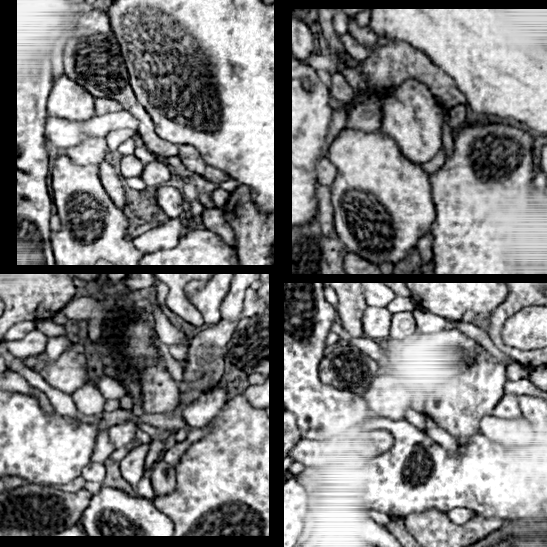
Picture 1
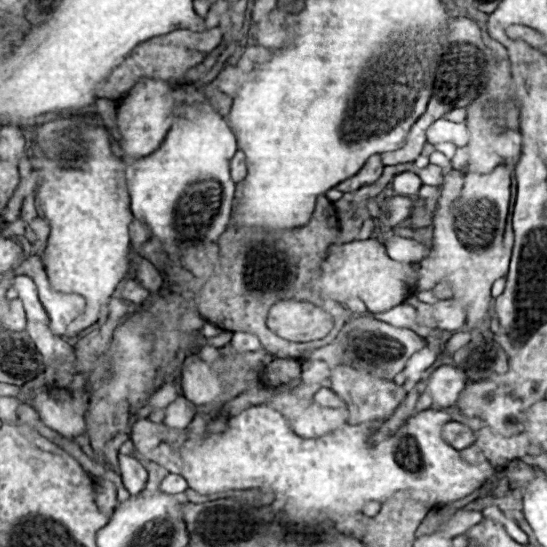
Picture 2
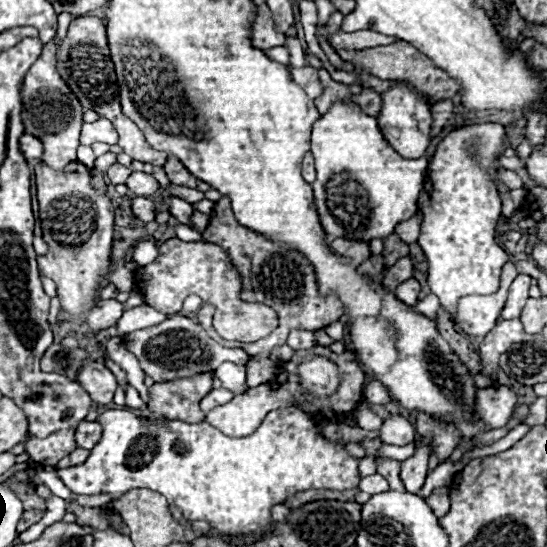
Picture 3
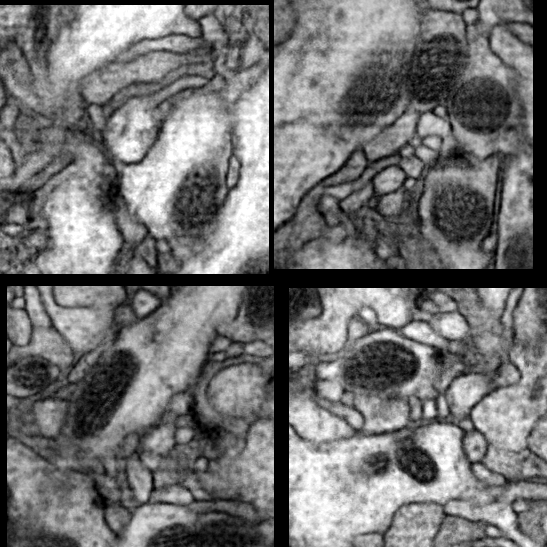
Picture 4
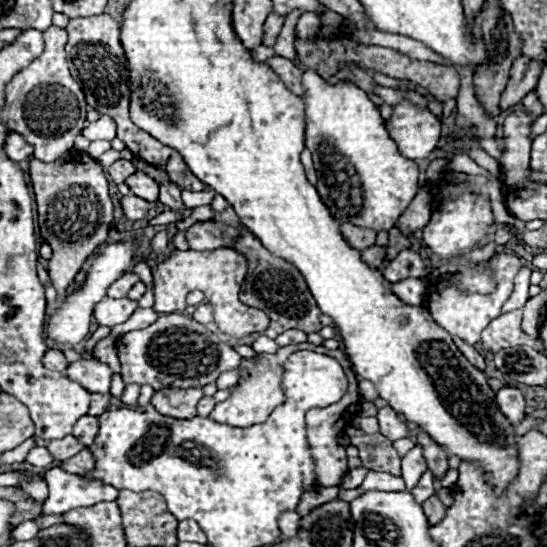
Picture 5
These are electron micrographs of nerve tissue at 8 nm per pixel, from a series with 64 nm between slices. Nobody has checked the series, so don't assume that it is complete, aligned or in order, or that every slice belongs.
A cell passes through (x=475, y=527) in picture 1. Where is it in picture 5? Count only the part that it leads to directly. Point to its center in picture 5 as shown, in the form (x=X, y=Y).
(x=147, y=523)

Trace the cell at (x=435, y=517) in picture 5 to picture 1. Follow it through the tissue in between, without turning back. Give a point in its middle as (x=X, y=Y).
(x=164, y=476)

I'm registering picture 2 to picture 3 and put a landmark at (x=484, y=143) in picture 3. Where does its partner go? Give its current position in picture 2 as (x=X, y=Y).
(x=62, y=143)

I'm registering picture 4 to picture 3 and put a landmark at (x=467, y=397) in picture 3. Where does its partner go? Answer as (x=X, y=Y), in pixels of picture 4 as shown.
(x=86, y=409)

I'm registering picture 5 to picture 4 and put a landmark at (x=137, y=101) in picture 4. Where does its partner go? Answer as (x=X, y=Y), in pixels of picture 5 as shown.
(x=404, y=97)

